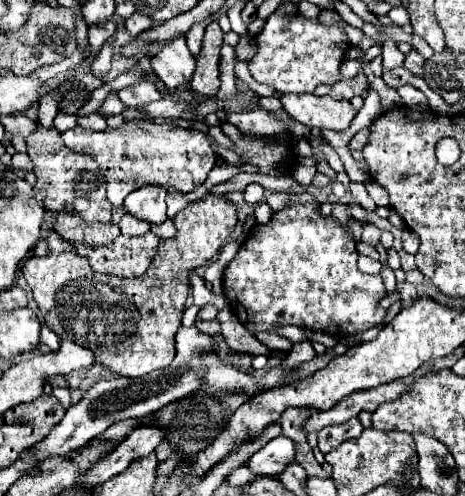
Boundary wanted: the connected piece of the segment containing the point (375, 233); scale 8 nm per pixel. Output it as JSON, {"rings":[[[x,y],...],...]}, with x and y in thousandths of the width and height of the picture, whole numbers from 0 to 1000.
{"rings":[[[783,452],[778,456],[783,468],[778,468],[778,488],[796,492],[796,496],[809,496],[817,488],[817,464],[804,456],[804,452]]]}

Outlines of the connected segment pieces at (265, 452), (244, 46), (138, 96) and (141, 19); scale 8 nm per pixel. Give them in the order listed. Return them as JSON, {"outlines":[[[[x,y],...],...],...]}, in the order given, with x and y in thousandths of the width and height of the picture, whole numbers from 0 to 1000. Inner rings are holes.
{"outlines":[[[[611,875],[585,883],[563,907],[555,907],[538,927],[533,940],[542,952],[551,956],[606,956],[615,940],[624,940],[632,931],[637,919],[637,899],[624,883],[615,883]]],[[[520,69],[516,81],[512,81],[512,93],[503,97],[508,101],[508,121],[542,121],[546,105],[551,105],[551,81],[540,69]]],[[[301,165],[301,169],[258,181],[254,194],[271,214],[314,214],[323,206],[344,202],[348,185],[327,165]]],[[[288,24],[271,44],[267,44],[267,56],[280,65],[280,69],[301,69],[310,60],[318,60],[327,52],[327,40],[318,32],[301,32],[297,24]]]]}

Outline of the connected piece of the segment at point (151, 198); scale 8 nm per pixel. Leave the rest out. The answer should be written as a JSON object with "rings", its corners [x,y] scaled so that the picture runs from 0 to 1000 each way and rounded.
{"rings":[[[314,375],[301,383],[288,383],[262,411],[267,427],[284,431],[297,444],[323,448],[323,452],[348,452],[357,435],[357,383]]]}

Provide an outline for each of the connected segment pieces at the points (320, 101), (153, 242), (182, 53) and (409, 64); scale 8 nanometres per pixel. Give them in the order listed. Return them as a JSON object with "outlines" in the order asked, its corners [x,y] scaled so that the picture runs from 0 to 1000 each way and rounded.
{"outlines":[[[[615,190],[606,198],[606,214],[628,238],[637,238],[641,246],[667,258],[680,254],[680,258],[742,264],[766,234],[751,204],[718,202],[710,194],[684,198],[675,190],[658,190],[658,194]]],[[[314,468],[310,476],[254,476],[245,492],[228,500],[202,500],[194,492],[163,492],[163,512],[189,520],[194,540],[215,552],[245,552],[254,560],[288,560],[323,536],[340,500],[340,476]]],[[[396,73],[357,85],[348,101],[327,113],[327,137],[361,177],[400,173],[417,149],[417,133],[422,117],[404,101]]],[[[886,101],[877,113],[873,113],[873,125],[869,125],[869,133],[890,149],[890,153],[903,153],[903,157],[912,157],[912,117],[895,105],[895,101]]]]}

